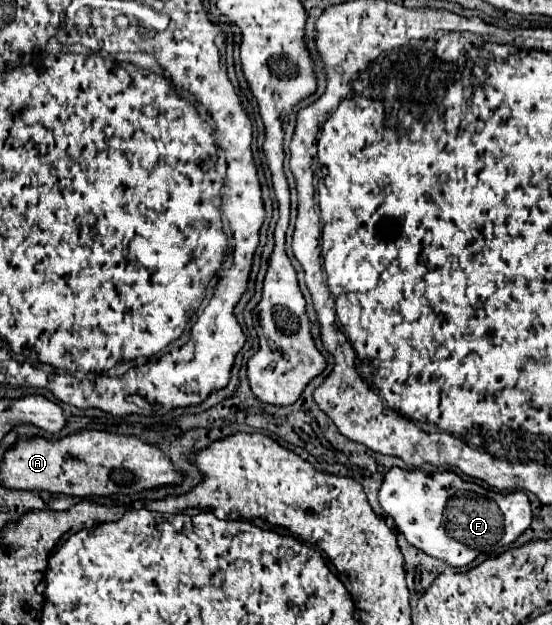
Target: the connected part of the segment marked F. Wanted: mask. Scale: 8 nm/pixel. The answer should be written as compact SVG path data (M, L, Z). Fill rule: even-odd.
M392 467L380 489L380 505L396 521L398 531L420 551L446 561L452 567L472 563L478 555L498 555L522 535L532 521L530 501L526 493L496 493L460 479L454 471L426 473L420 469ZM466 491L480 495L478 499L466 497Z

